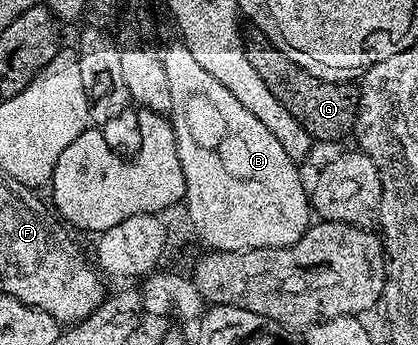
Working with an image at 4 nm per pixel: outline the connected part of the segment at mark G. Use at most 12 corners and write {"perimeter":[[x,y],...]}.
{"perimeter":[[258,26],[247,60],[310,139],[349,138],[360,89],[324,82]]}

